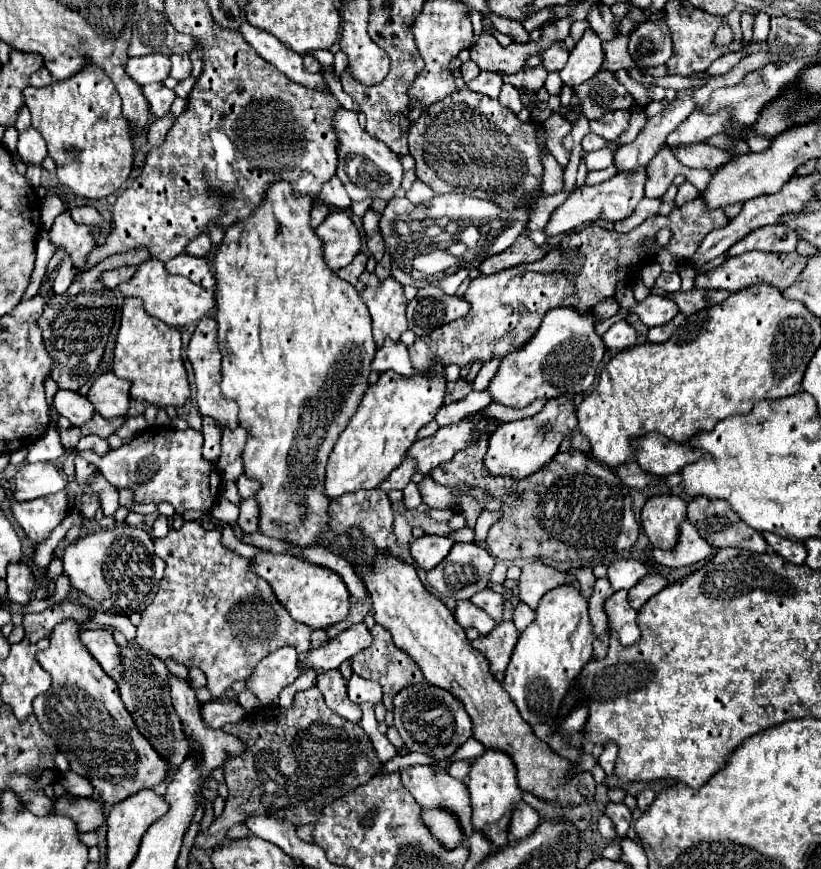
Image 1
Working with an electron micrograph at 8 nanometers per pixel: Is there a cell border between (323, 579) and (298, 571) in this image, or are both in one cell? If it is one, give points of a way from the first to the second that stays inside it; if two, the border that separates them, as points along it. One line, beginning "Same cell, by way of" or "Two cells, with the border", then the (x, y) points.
Same cell, by way of (310, 576)

